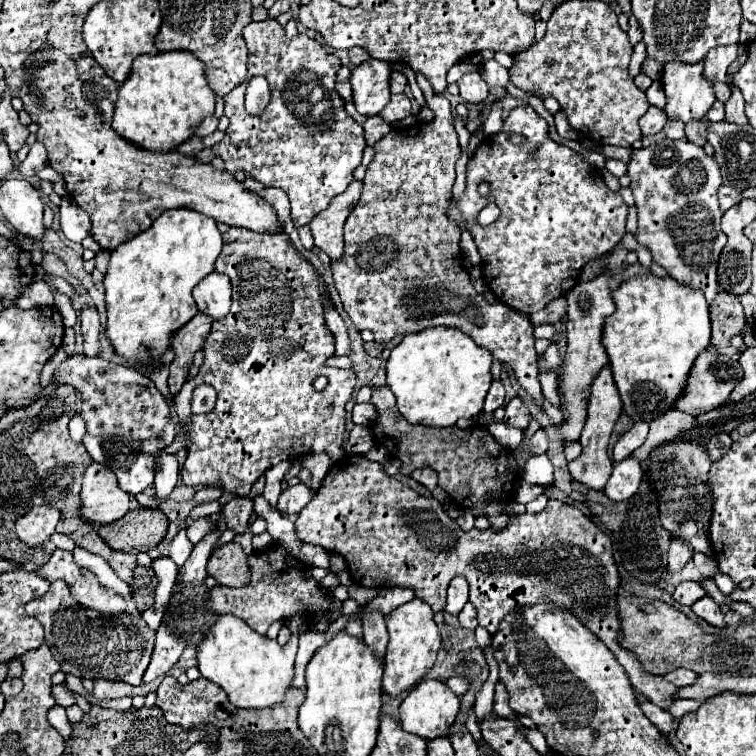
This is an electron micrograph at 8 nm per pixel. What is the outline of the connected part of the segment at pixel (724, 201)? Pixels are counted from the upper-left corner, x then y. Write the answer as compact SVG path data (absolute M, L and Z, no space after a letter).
M722 185L722 187L720 187L720 191L718 191L718 197L720 197L720 209L722 209L722 211L730 209L732 205L740 203L740 199L742 199L742 195L740 195L736 189L728 187L728 185Z

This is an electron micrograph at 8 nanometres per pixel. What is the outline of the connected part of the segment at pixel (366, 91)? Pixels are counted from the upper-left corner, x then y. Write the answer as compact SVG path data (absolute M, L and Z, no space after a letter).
M368 59L352 71L352 99L356 111L364 117L380 115L382 107L390 101L390 71L390 65L378 59Z

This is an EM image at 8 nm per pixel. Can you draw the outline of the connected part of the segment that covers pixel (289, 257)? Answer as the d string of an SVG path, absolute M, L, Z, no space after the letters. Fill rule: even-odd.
M230 227L224 233L224 249L216 261L216 271L226 273L232 281L232 307L224 319L212 323L198 375L186 381L180 393L174 395L176 413L190 441L180 475L184 485L220 485L228 493L246 497L254 481L280 461L294 461L320 451L326 451L332 461L344 457L344 407L356 387L356 373L352 369L334 369L326 365L326 359L334 355L334 335L324 319L324 295L320 293L324 279L316 267L302 257L284 231L256 233ZM318 375L328 377L324 391L314 391L312 387ZM200 383L210 383L218 399L210 413L194 415L190 411L190 399L194 387Z

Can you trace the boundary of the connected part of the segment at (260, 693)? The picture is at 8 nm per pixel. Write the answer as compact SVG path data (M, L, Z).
M234 615L218 617L206 639L198 645L198 669L202 677L222 687L228 695L228 701L242 709L264 709L282 703L294 679L298 636L309 629L309 624L300 621L300 617L294 617L288 622L292 639L286 645L278 645L266 635L258 635Z

